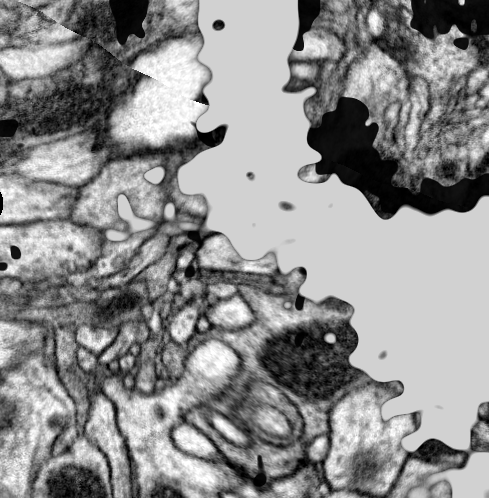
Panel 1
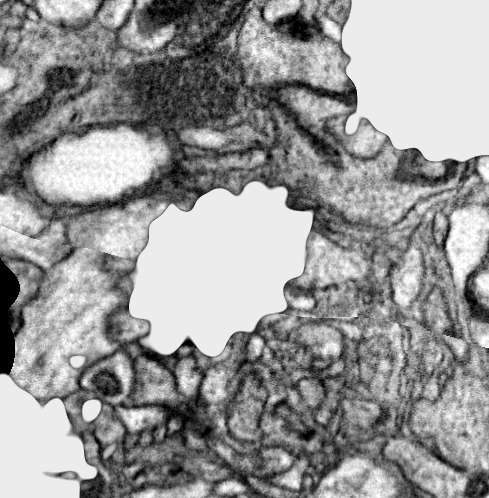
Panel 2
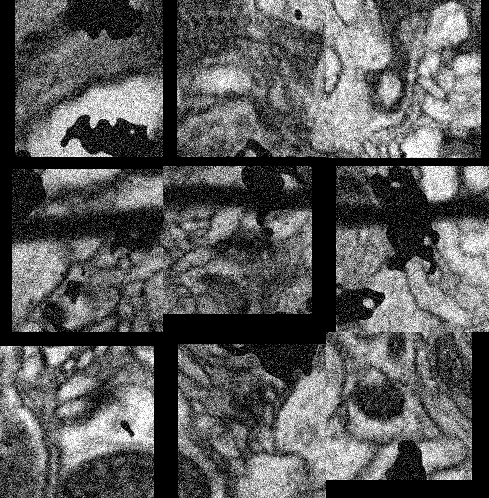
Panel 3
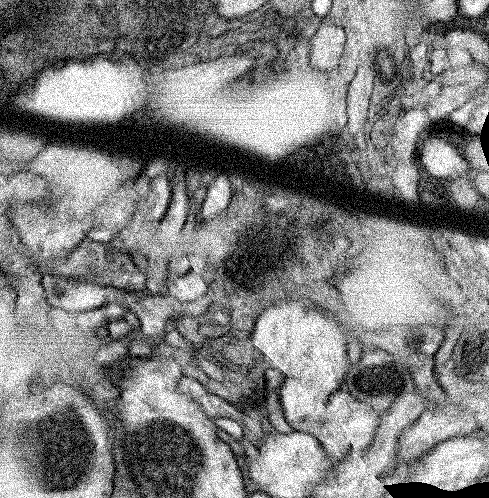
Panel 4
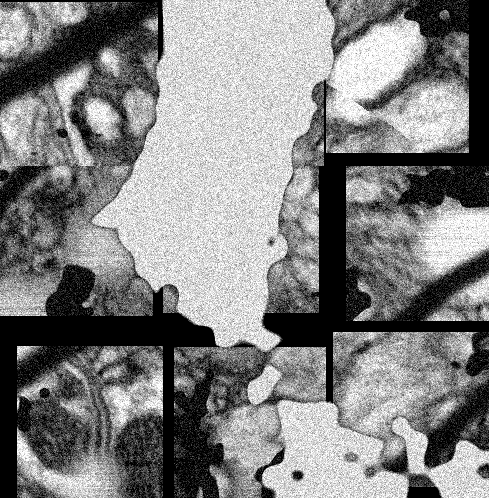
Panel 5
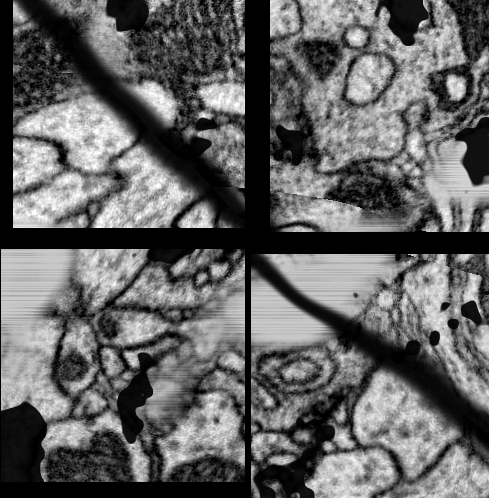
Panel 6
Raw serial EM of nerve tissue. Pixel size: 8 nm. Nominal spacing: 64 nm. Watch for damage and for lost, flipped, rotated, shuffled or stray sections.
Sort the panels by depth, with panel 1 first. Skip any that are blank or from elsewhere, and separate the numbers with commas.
1, 4, 6, 3, 5, 2

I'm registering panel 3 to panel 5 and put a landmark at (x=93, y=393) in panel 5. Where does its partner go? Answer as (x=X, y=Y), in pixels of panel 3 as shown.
(x=36, y=434)

